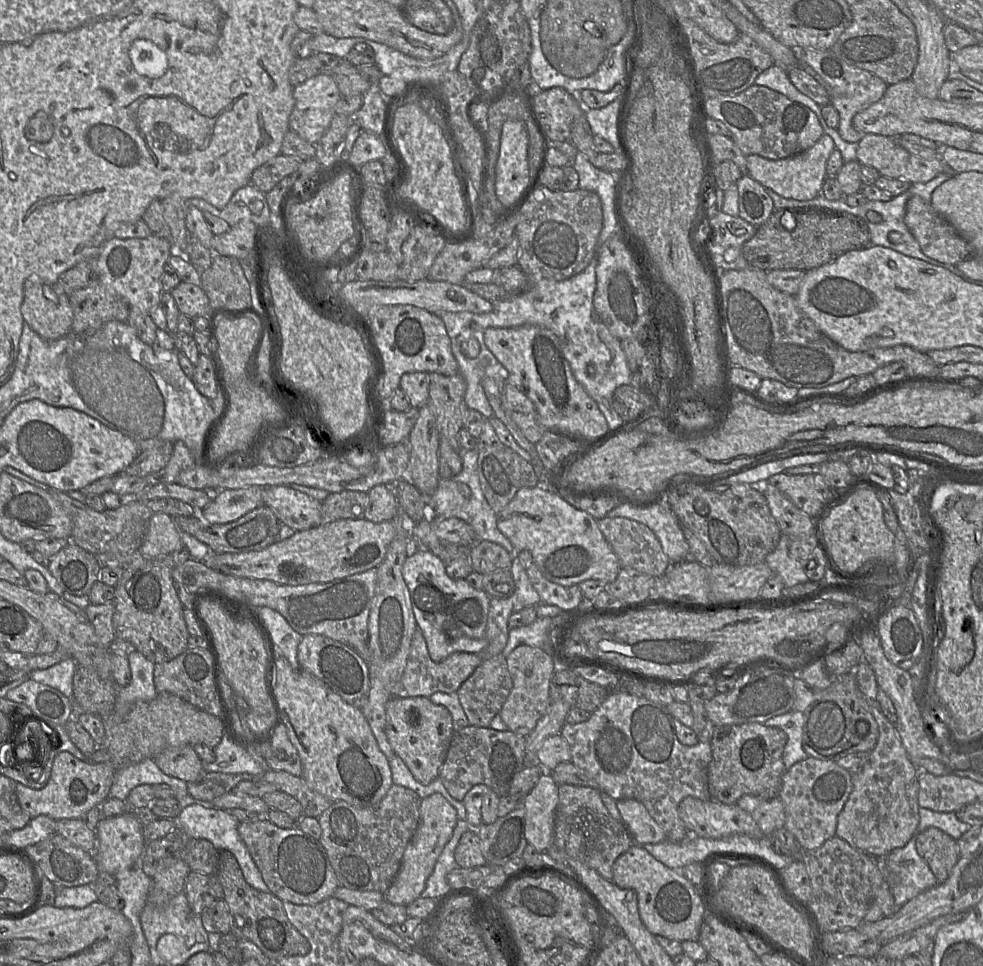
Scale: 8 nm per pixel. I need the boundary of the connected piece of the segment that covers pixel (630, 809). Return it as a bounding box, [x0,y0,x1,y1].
[617,799,666,844]

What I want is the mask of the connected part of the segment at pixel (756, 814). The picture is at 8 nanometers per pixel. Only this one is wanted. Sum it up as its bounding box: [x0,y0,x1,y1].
[736,795,785,837]

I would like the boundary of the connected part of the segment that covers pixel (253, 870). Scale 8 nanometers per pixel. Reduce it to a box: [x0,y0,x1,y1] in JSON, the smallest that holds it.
[176,802,270,892]

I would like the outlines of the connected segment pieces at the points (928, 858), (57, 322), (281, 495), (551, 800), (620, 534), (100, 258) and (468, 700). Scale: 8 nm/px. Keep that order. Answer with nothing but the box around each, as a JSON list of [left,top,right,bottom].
[[916,827,961,884],[20,279,73,341],[262,485,322,531],[523,771,559,854],[597,517,670,578],[97,234,173,314],[457,653,513,728]]

